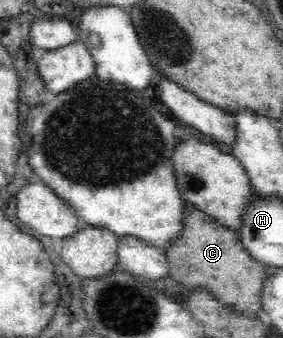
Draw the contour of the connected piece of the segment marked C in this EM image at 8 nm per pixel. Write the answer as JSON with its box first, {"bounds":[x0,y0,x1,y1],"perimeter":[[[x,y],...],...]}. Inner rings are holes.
{"bounds":[164,203,267,315],"perimeter":[[[184,203],[181,230],[164,248],[168,259],[168,273],[184,286],[184,290],[204,288],[222,304],[245,313],[255,311],[261,315],[259,298],[267,266],[252,259],[241,247],[236,232],[218,224],[212,216]]]}

